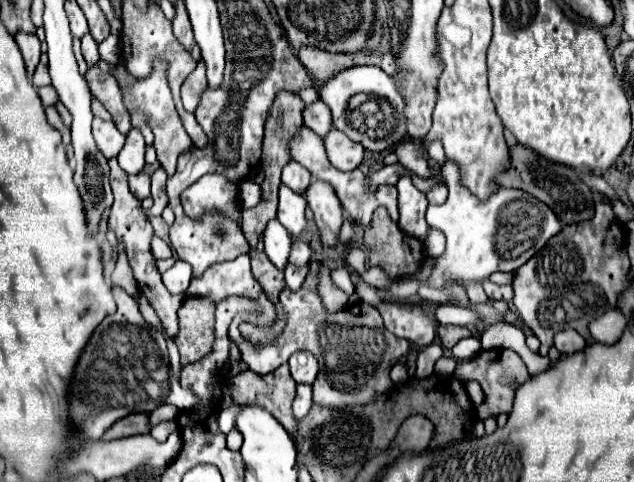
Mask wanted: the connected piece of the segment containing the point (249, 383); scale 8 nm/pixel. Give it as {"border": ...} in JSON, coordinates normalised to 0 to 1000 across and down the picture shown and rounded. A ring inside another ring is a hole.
{"border":[[[451,753],[423,778],[404,778],[401,770],[375,774],[372,782],[366,782],[363,807],[372,836],[407,840],[429,857],[457,902],[461,894],[467,894],[467,869],[461,861],[467,795]]]}

